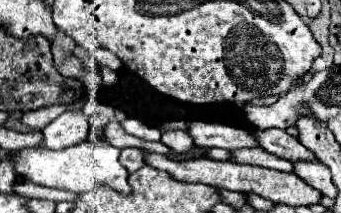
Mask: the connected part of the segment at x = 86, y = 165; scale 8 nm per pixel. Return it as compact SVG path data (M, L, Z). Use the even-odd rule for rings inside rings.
M84 140L76 146L64 148L64 150L48 150L42 146L36 148L24 148L18 150L16 154L16 174L20 178L28 178L34 184L46 186L46 188L58 188L58 190L68 190L74 194L86 194L94 190L96 186L108 186L120 194L130 194L132 188L128 184L128 170L120 164L120 150L110 146L106 140Z

